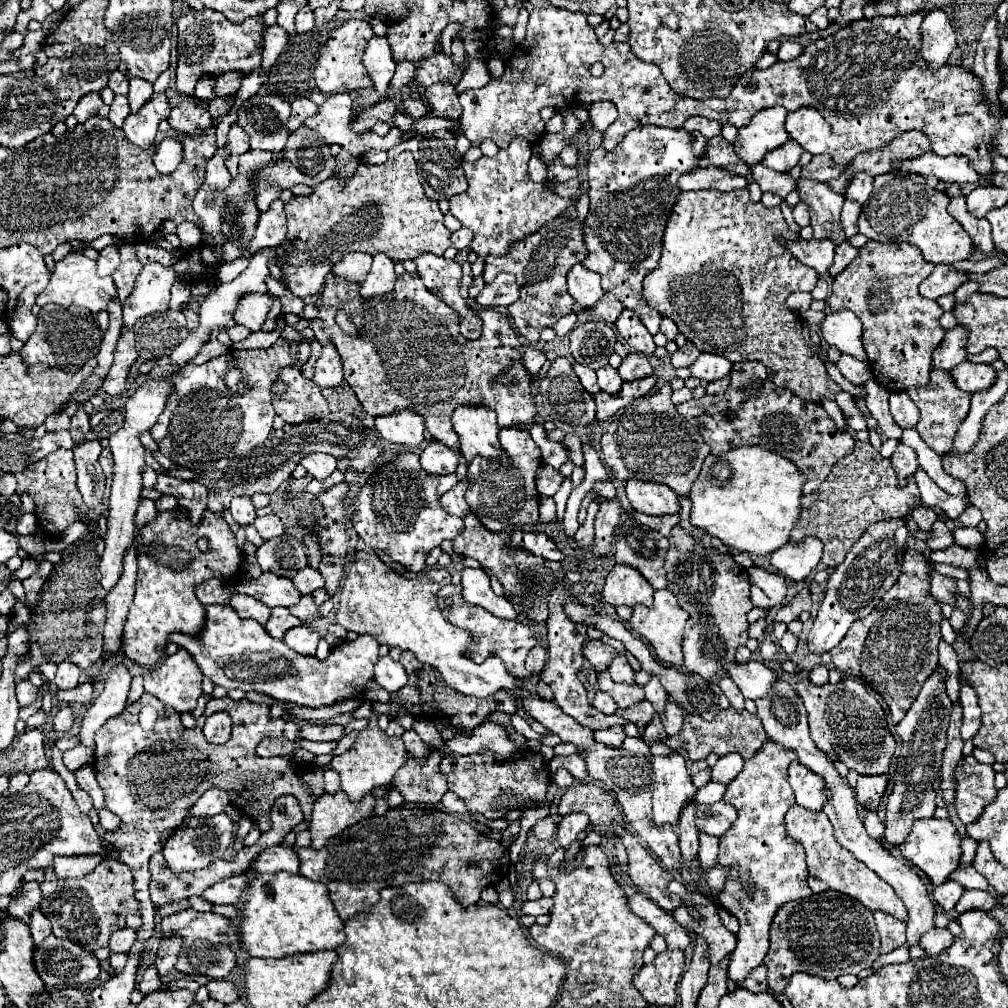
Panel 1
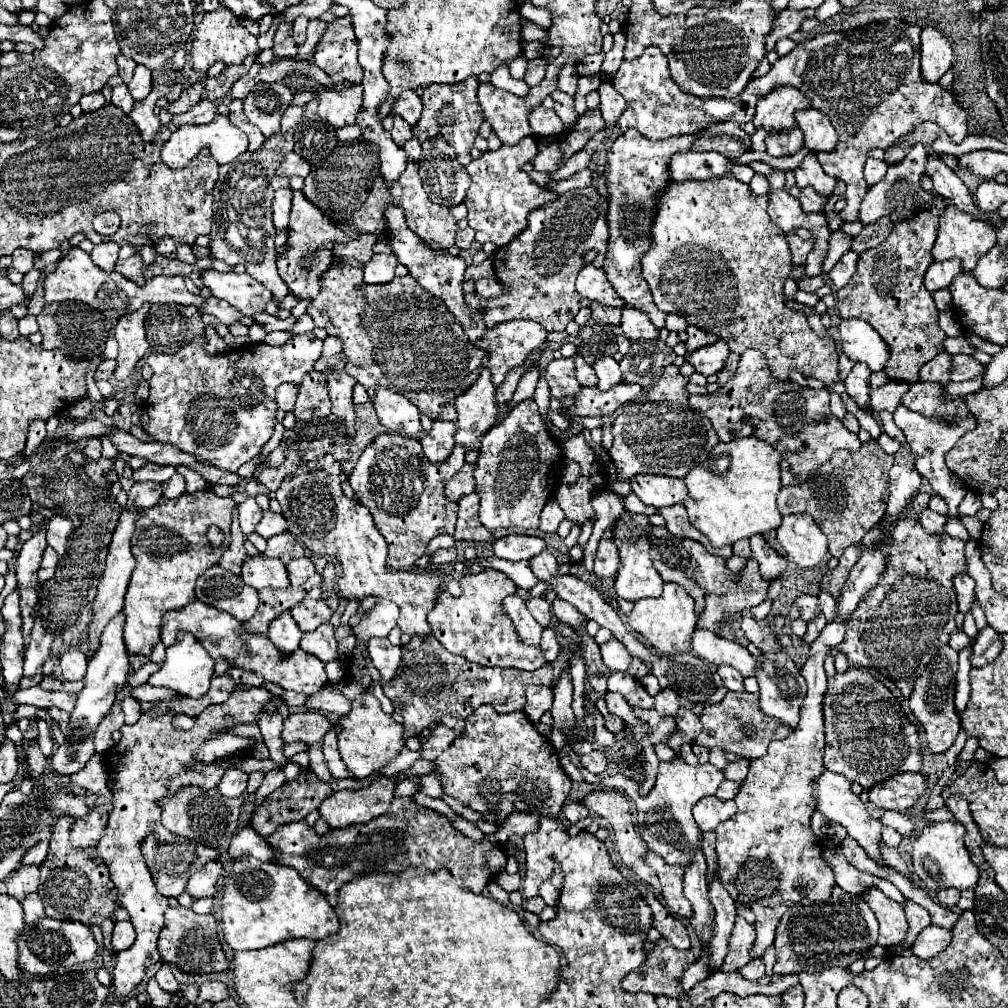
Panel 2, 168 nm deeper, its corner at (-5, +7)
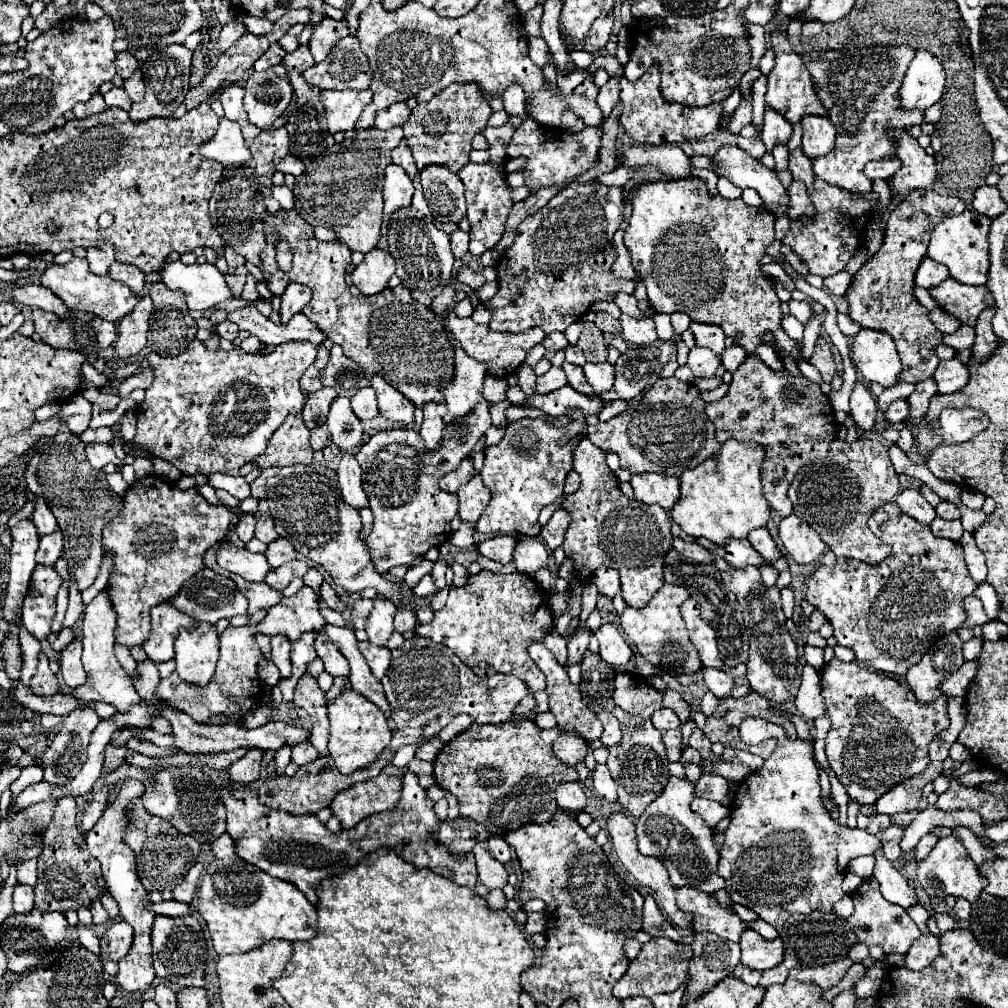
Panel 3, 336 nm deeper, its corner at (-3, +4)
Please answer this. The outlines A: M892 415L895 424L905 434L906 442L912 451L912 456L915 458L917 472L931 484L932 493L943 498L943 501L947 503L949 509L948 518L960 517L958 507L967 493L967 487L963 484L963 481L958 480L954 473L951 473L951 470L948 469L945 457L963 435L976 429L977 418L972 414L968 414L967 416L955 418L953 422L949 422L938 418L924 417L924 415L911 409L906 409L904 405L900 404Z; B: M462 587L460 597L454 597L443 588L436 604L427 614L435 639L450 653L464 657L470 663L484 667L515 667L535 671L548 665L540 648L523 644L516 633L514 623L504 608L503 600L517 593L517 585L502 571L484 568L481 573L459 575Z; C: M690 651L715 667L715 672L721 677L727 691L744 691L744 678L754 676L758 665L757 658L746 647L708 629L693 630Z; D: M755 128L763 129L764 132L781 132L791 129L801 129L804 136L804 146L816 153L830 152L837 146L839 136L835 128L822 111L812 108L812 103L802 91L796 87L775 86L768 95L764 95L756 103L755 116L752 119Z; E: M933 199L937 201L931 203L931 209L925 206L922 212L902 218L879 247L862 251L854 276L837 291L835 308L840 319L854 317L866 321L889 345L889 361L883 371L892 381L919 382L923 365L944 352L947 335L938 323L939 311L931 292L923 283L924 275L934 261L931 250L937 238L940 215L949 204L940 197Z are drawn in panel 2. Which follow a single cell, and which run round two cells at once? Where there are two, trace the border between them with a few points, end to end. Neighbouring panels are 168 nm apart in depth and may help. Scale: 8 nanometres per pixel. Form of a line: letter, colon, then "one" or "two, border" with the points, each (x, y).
A: one
B: one
C: two, border (715, 667), (719, 664), (730, 664), (743, 678)
D: two, border (811, 108), (799, 109), (794, 114), (798, 126)
E: one

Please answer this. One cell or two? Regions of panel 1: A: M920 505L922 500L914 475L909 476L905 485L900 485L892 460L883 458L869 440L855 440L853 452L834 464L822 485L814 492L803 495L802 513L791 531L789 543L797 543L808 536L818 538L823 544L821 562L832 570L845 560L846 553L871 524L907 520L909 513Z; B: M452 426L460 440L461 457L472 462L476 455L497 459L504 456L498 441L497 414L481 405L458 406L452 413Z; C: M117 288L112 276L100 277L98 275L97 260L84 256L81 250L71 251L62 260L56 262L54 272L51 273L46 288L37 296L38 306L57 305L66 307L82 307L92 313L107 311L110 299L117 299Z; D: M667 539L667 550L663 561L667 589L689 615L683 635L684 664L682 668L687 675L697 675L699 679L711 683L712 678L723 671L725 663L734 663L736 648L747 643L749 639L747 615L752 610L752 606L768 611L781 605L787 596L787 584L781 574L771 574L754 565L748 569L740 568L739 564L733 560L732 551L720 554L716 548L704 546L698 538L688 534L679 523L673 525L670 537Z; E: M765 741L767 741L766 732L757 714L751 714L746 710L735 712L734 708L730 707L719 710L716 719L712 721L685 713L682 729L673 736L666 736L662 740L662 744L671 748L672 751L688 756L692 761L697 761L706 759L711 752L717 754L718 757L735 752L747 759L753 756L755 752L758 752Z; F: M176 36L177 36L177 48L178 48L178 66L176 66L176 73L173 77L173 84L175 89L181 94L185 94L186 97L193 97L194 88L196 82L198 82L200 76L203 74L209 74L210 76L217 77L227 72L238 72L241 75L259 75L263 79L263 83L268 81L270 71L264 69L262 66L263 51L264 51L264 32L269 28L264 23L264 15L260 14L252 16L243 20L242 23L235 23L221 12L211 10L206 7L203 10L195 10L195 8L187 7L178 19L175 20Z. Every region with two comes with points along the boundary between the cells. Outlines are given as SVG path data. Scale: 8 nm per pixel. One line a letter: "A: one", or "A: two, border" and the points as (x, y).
A: one
B: one
C: one
D: two, border (747, 569), (750, 585), (749, 599), (752, 605)
E: one
F: one

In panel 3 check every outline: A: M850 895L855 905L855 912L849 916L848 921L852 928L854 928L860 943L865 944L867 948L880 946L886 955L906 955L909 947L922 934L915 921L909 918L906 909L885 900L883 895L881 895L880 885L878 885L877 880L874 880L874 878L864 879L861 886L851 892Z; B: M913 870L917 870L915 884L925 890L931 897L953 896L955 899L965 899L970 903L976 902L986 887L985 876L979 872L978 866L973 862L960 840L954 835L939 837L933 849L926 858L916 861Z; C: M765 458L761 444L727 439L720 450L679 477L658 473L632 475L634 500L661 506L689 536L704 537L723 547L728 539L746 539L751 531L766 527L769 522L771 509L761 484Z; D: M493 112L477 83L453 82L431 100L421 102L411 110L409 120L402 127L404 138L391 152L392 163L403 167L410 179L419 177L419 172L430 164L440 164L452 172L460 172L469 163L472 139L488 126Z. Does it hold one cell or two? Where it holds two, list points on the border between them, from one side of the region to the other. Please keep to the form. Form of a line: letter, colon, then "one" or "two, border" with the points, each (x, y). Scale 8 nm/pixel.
A: one
B: one
C: two, border (679, 477), (679, 497), (668, 510), (668, 513)
D: two, border (404, 136), (405, 143), (412, 153), (413, 162), (419, 171)

